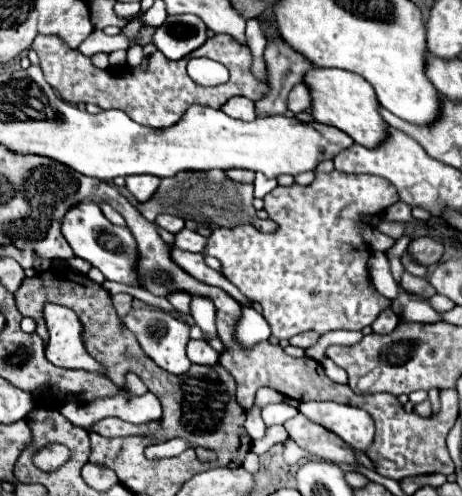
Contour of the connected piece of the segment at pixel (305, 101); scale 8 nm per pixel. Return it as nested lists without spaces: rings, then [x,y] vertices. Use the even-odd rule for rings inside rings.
[[[303,83],[295,85],[295,87],[291,89],[289,97],[287,97],[289,111],[291,111],[291,113],[301,113],[301,111],[305,111],[305,109],[309,107],[309,103],[311,103],[311,99],[309,99],[309,91],[307,91],[307,87],[305,87]]]

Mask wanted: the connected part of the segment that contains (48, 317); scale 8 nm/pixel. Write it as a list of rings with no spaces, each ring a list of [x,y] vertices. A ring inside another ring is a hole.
[[[45,305],[45,321],[49,329],[49,345],[45,347],[47,359],[65,369],[85,369],[105,373],[83,345],[83,325],[79,317],[61,305]]]

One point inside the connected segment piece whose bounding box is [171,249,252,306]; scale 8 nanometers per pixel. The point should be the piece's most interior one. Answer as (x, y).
(193, 263)

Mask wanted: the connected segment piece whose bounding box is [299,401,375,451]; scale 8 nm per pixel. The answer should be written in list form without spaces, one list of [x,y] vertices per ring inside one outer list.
[[[309,401],[301,403],[299,411],[313,423],[319,423],[335,435],[341,435],[341,439],[357,451],[365,451],[373,441],[375,425],[363,409],[351,405],[337,405],[329,401]]]

